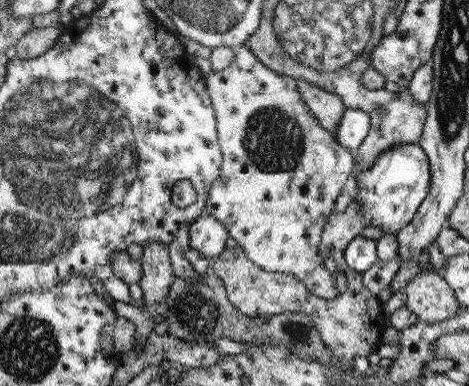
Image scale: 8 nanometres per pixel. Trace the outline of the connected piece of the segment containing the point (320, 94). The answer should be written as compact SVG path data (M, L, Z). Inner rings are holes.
M295 79L297 87L300 88L301 95L305 103L316 114L320 123L331 132L335 137L339 121L343 117L343 112L348 107L342 99L333 92L326 92L325 89L313 85L303 79Z

